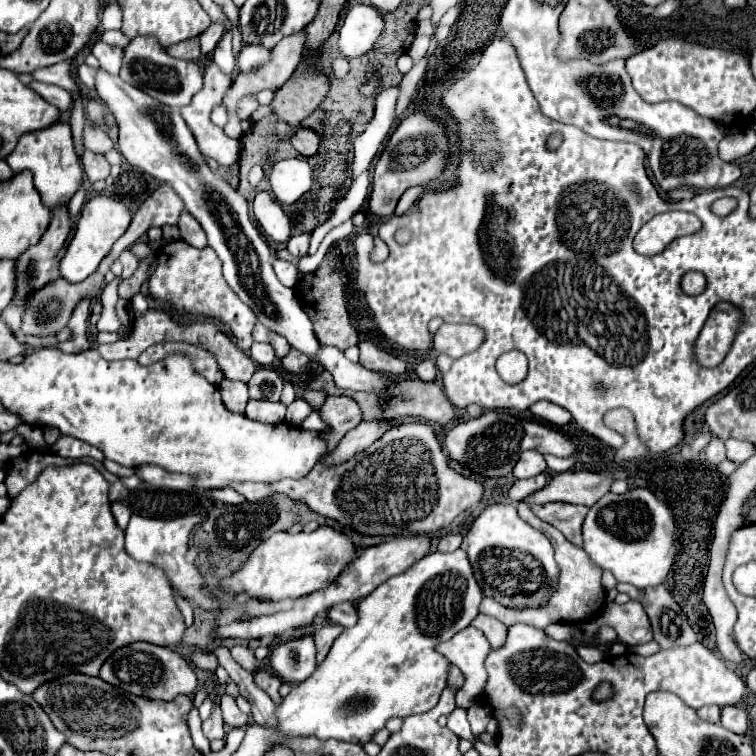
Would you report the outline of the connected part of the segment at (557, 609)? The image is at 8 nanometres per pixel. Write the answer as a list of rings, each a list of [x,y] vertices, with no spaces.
[[[518,503],[518,515],[520,519],[524,519],[528,525],[538,527],[550,541],[556,541],[556,561],[560,567],[560,579],[558,579],[558,587],[556,591],[550,595],[550,601],[546,607],[534,607],[534,609],[510,609],[510,607],[502,607],[500,603],[496,603],[490,597],[484,597],[480,603],[480,613],[484,615],[492,615],[496,619],[500,619],[504,625],[516,625],[516,623],[526,623],[532,627],[540,627],[544,629],[550,623],[582,623],[586,617],[590,619],[590,615],[594,615],[596,611],[600,611],[600,603],[604,605],[606,601],[606,593],[604,587],[600,583],[600,575],[602,569],[596,567],[592,563],[592,559],[588,557],[588,553],[576,545],[572,545],[556,527],[544,523],[542,519],[538,519],[532,511],[530,505],[526,503]]]

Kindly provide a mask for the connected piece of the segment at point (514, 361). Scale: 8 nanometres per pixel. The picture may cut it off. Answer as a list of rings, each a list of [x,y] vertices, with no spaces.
[[[508,351],[508,353],[500,355],[496,361],[496,371],[506,383],[510,383],[510,385],[520,383],[528,373],[526,355],[522,351]]]

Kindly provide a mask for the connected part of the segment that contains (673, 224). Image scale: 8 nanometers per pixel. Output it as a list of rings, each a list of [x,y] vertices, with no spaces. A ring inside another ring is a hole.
[[[684,211],[660,213],[638,231],[634,239],[634,251],[652,257],[664,251],[672,239],[692,235],[696,231],[700,231],[700,219],[696,219],[696,215]]]

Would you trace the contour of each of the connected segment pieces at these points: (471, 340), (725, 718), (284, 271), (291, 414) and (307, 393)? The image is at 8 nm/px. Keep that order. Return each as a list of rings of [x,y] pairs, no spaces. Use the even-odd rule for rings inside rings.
[[[444,323],[434,333],[434,349],[436,353],[450,355],[452,359],[462,357],[464,353],[474,351],[484,339],[482,329],[472,324]]]
[[[730,705],[722,709],[722,725],[734,733],[746,733],[748,731],[748,713],[742,707]]]
[[[276,259],[276,261],[274,261],[274,271],[276,271],[276,277],[280,279],[282,285],[286,285],[286,287],[294,287],[294,285],[296,285],[298,271],[296,271],[294,263],[290,263],[290,261],[282,261],[282,259]]]
[[[294,399],[294,403],[290,403],[288,413],[286,413],[286,421],[290,421],[292,425],[300,425],[314,409],[304,401],[304,399]]]
[[[306,388],[302,394],[302,397],[304,397],[308,403],[312,403],[312,405],[316,407],[316,411],[319,412],[320,407],[322,407],[322,403],[324,403],[324,399],[326,399],[326,392]]]

